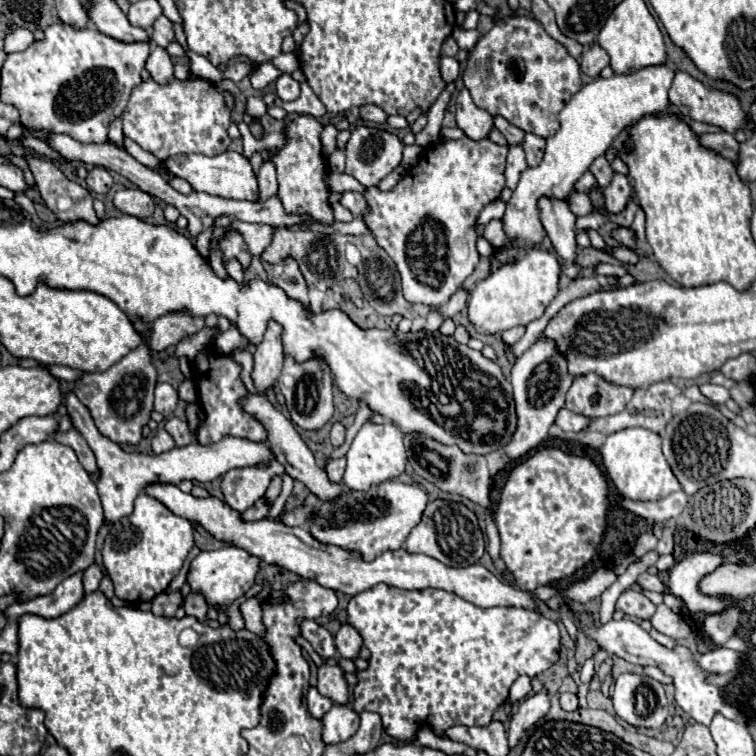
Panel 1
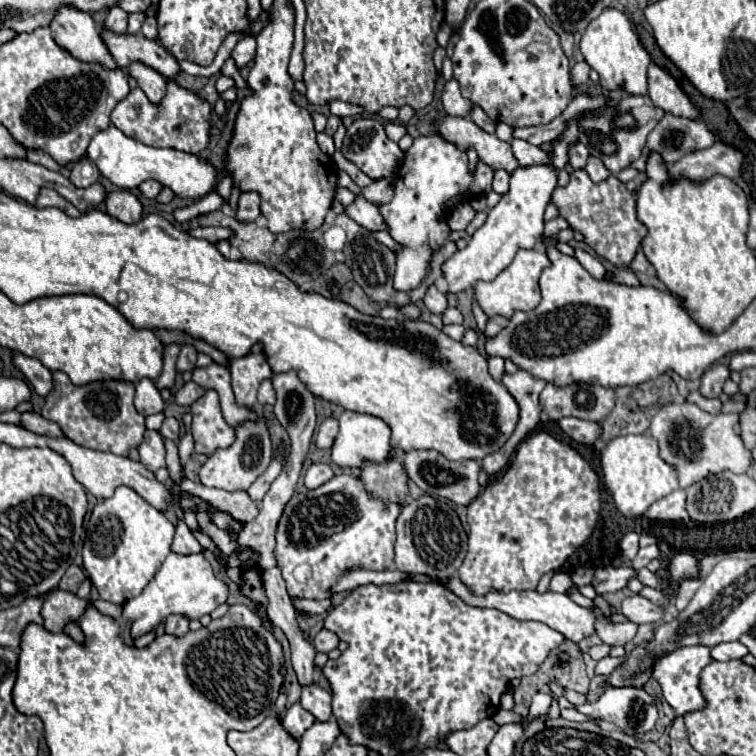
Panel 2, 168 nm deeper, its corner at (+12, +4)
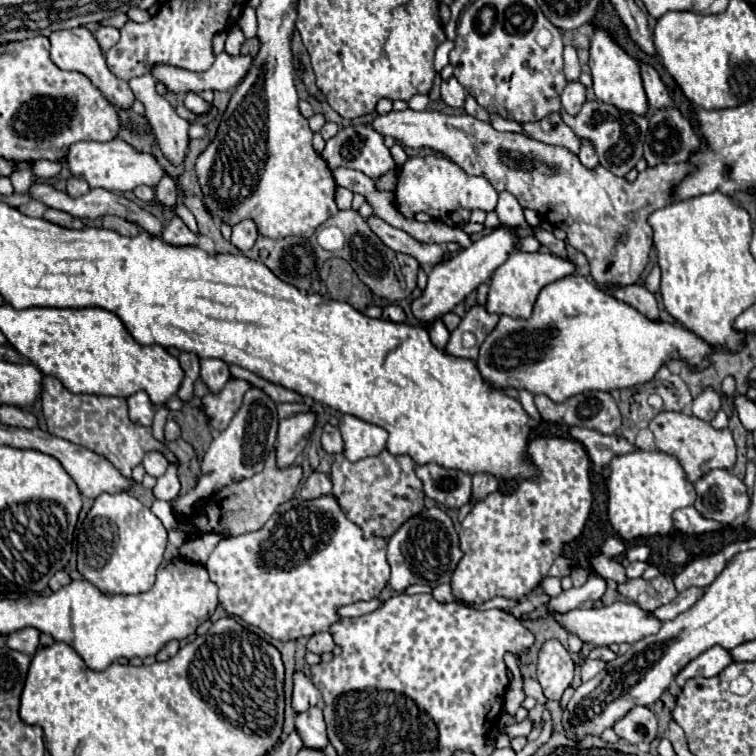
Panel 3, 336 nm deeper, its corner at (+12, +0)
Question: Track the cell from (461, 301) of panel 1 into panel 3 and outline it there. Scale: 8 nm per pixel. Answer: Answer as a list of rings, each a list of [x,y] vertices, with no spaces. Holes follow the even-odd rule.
[[[390,304],[390,306],[386,306],[382,310],[382,318],[384,320],[390,320],[390,322],[404,322],[406,320],[406,314],[404,314],[404,310],[400,306]]]

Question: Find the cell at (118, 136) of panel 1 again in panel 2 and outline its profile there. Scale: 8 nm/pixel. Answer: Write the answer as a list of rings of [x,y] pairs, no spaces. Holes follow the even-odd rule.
[[[108,126],[106,130],[100,130],[92,138],[88,146],[88,158],[98,166],[102,176],[106,176],[118,188],[126,188],[126,190],[138,188],[144,180],[154,178],[162,182],[166,188],[170,188],[176,196],[198,200],[210,194],[218,182],[218,170],[208,160],[172,148],[146,146],[134,138],[124,136],[116,126]]]

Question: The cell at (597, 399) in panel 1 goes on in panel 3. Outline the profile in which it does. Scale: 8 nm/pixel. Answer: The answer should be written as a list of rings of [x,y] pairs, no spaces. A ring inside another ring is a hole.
[[[582,392],[562,404],[538,394],[534,396],[534,402],[546,422],[590,428],[600,434],[616,434],[622,424],[618,406],[610,392]]]

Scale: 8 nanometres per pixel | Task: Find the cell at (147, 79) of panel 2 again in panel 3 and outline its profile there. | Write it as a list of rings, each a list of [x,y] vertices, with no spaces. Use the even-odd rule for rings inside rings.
[[[152,74],[132,78],[128,84],[136,100],[146,106],[146,120],[154,130],[162,154],[174,166],[180,166],[186,158],[188,148],[188,120],[182,120],[170,102],[156,92],[156,80]]]

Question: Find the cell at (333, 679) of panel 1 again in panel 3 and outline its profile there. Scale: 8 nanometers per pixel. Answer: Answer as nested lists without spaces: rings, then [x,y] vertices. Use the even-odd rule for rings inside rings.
[[[318,706],[296,716],[296,732],[300,732],[304,748],[324,750],[326,744],[328,744],[326,724],[324,724],[324,718],[322,718],[322,710]]]

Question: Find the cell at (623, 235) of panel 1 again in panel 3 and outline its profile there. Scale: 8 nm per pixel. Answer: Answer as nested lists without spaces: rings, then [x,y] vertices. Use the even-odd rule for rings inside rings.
[[[402,110],[402,112],[388,112],[382,116],[376,116],[370,126],[378,130],[384,136],[392,136],[402,146],[410,148],[432,148],[448,158],[452,158],[464,172],[472,176],[486,178],[496,192],[510,192],[518,198],[522,208],[532,208],[540,214],[542,222],[550,222],[558,228],[562,228],[568,236],[568,244],[580,250],[590,264],[590,276],[592,280],[608,292],[608,288],[624,288],[630,284],[636,284],[640,280],[640,274],[646,268],[648,254],[652,248],[652,230],[648,228],[648,216],[654,210],[660,210],[668,206],[672,188],[688,174],[692,172],[692,166],[688,164],[656,164],[648,166],[644,172],[638,174],[634,182],[628,182],[626,178],[618,178],[612,172],[608,172],[604,166],[596,168],[584,168],[580,164],[578,156],[574,152],[568,152],[568,148],[550,146],[538,140],[528,138],[526,134],[512,134],[512,132],[498,132],[492,128],[490,122],[482,122],[468,114],[458,116],[446,116],[442,112],[434,110]]]

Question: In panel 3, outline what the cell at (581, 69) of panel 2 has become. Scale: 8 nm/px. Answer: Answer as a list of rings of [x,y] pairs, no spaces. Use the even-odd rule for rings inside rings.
[[[568,82],[568,86],[560,96],[560,102],[564,112],[568,112],[570,116],[576,116],[576,112],[580,112],[582,104],[586,102],[586,88],[580,82]]]

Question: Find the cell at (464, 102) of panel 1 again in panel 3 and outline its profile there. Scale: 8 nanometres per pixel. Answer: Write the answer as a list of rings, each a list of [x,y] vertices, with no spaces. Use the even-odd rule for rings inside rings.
[[[452,76],[448,80],[442,80],[442,100],[452,106],[452,108],[462,108],[464,106],[464,98],[466,98],[466,90],[464,86]]]

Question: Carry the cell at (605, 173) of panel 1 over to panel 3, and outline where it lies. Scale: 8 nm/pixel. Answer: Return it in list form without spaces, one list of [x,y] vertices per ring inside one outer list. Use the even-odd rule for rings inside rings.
[[[554,112],[552,116],[546,116],[544,120],[520,124],[520,126],[528,136],[532,136],[544,144],[564,146],[572,152],[580,150],[580,138],[572,132],[572,128],[568,128],[568,124],[564,124],[564,120],[558,112]]]

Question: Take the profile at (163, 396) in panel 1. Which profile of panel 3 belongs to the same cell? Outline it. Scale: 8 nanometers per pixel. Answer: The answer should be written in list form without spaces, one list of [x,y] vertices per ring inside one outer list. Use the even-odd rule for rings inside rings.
[[[138,392],[128,398],[128,416],[132,422],[142,426],[152,426],[152,402],[146,392]]]

